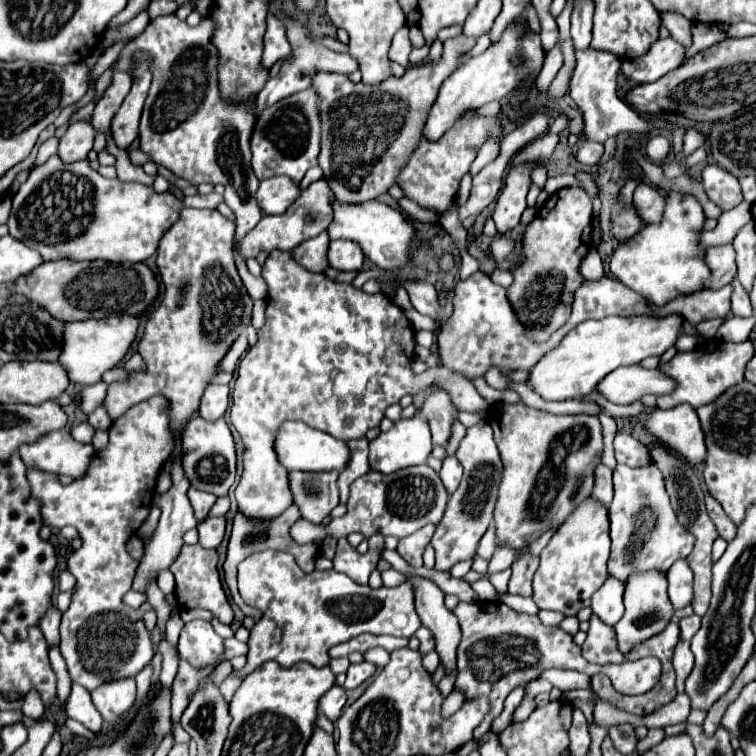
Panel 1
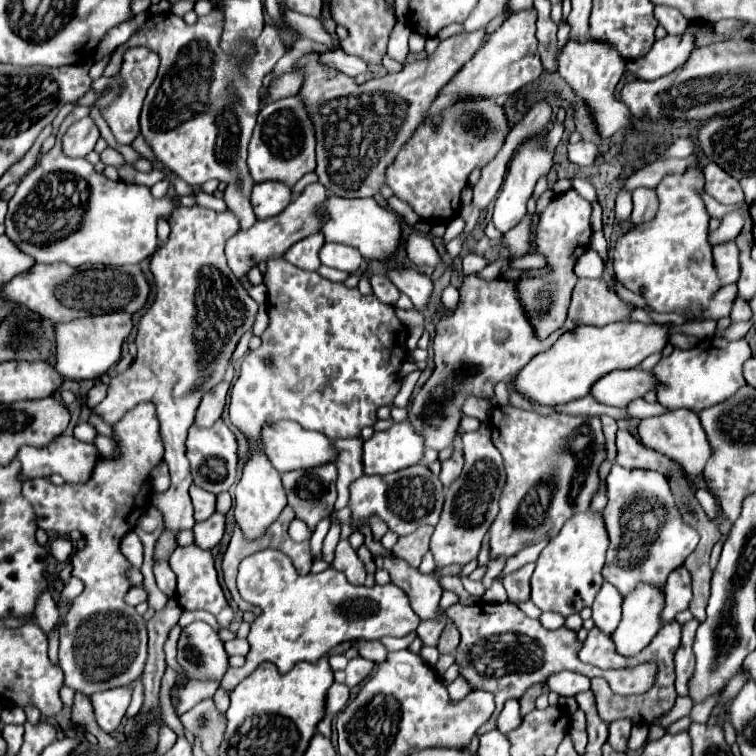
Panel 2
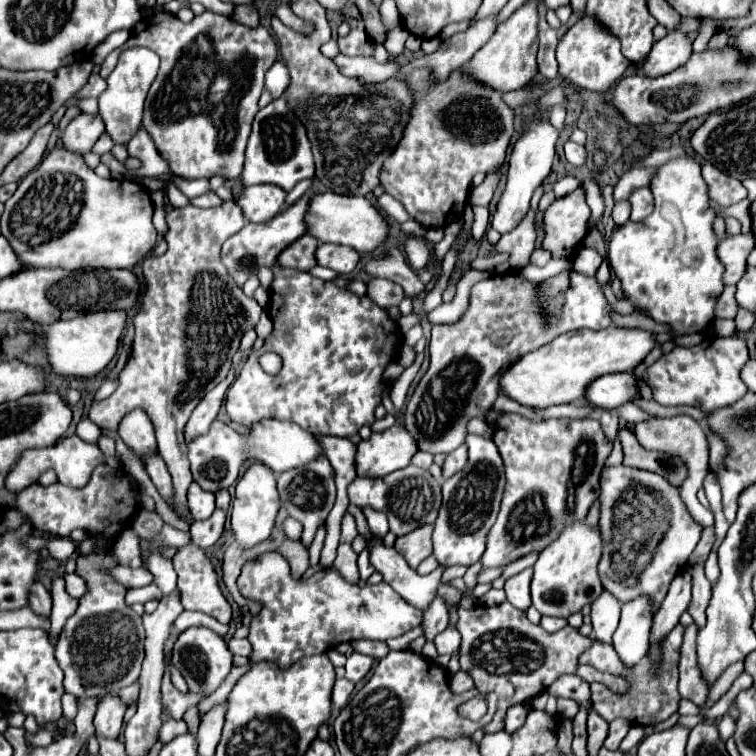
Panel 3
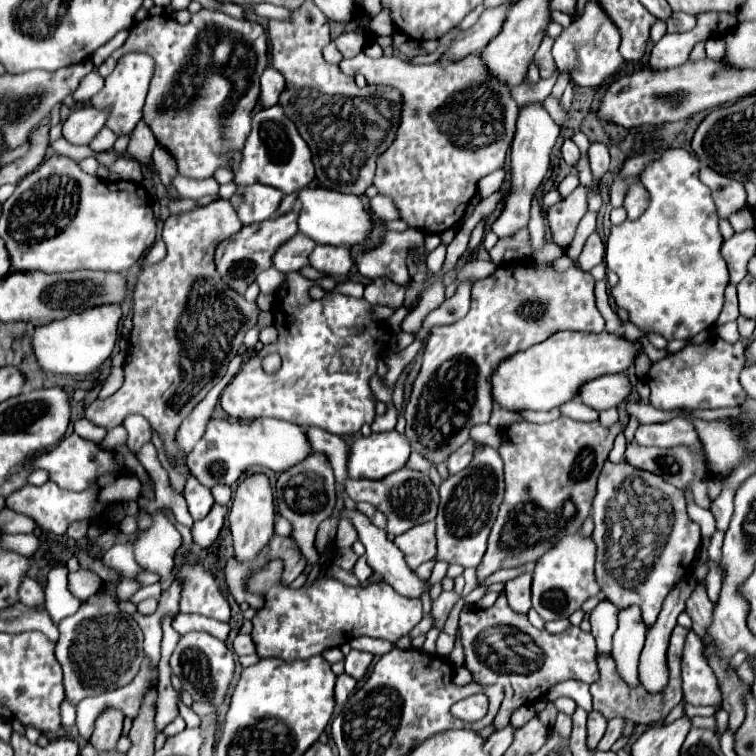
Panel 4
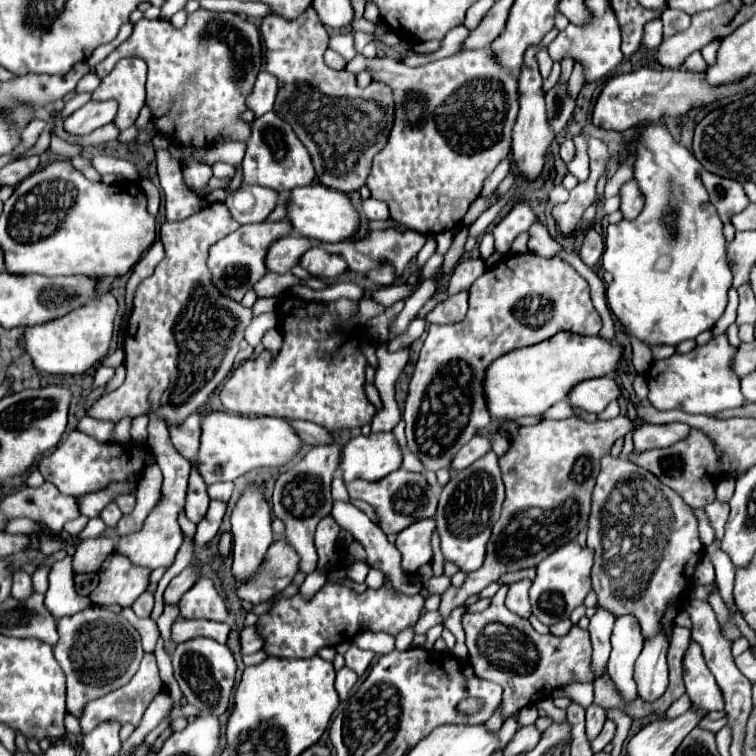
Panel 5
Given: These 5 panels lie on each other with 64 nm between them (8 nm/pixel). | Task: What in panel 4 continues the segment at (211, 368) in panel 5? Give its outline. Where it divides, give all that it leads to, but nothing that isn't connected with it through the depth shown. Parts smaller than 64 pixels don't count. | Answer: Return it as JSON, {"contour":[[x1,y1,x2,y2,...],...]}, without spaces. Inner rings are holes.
{"contour":[[214,200,208,206,200,206,198,210,180,214,180,216,170,216,164,222,162,230,162,240,166,242,168,254,162,262,146,266,144,272,138,276,136,288,132,292,134,300,134,326,130,332,130,348,126,354,124,362,124,384,122,388,112,394,110,398,104,400,94,400,86,408,86,418,92,420,98,426,104,428,114,428,124,422,126,416,130,414,140,414,144,416,160,436,164,436,164,444,168,448,170,456,184,458,182,450,174,442,174,434,182,420,196,408,200,400,208,394,212,386,216,386,222,376,226,374,226,368,230,360,238,354,244,334,252,324,256,324,258,316,258,306,246,302,240,294,236,294,232,288,228,288,216,268,214,268,214,248,228,236,236,234,240,230,242,222,238,220,232,204,228,200]]}

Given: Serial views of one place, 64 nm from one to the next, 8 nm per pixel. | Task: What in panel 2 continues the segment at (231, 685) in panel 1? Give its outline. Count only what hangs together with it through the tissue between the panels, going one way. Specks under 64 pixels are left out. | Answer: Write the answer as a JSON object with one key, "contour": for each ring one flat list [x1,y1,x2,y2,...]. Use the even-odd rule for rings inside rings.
{"contour":[[218,688,216,690,216,693,213,696,215,705,217,707,217,710,222,714,225,715,229,705,230,705,230,698,229,698,229,693,224,692,222,688]]}

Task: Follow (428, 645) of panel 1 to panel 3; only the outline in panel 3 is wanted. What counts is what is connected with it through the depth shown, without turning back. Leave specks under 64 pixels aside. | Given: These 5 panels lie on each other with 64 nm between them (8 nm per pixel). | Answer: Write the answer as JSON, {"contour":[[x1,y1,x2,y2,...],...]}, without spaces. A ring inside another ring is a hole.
{"contour":[[436,596,436,600,430,604,430,608,424,612,424,636,426,640,434,640,436,634,446,630,448,626,448,604,442,596]]}

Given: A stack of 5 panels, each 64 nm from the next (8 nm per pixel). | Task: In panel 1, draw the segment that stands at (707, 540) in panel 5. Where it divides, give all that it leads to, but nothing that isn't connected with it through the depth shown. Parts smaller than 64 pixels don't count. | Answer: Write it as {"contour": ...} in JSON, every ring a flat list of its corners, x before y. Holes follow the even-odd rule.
{"contour":[[680,404,670,410,654,410,644,424,644,432,656,436,660,444,668,444,672,452,684,456,684,460,688,460,692,466,706,460,708,452,704,432,700,428,696,410,688,404]]}

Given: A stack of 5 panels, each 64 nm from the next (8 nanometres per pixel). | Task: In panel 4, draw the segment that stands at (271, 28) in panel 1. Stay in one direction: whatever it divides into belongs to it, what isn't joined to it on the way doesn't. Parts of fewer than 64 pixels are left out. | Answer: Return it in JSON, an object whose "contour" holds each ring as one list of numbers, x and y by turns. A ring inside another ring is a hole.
{"contour":[[208,8,192,14,188,24,174,22,170,14,148,16,146,20,136,22,130,28,128,40,118,50,114,50,114,54,106,62,100,64,100,76,106,78,114,70,118,58,128,52,148,52,156,62,144,106,144,120,154,132,158,144,168,148,168,152,172,152,172,156,176,158,178,172,186,178,204,180,210,178,216,168,228,166,228,162,220,158,220,154,228,150,242,150,250,132,250,112,256,106,260,92,258,80,268,66,268,40,264,28,256,22,238,20,220,10]]}

